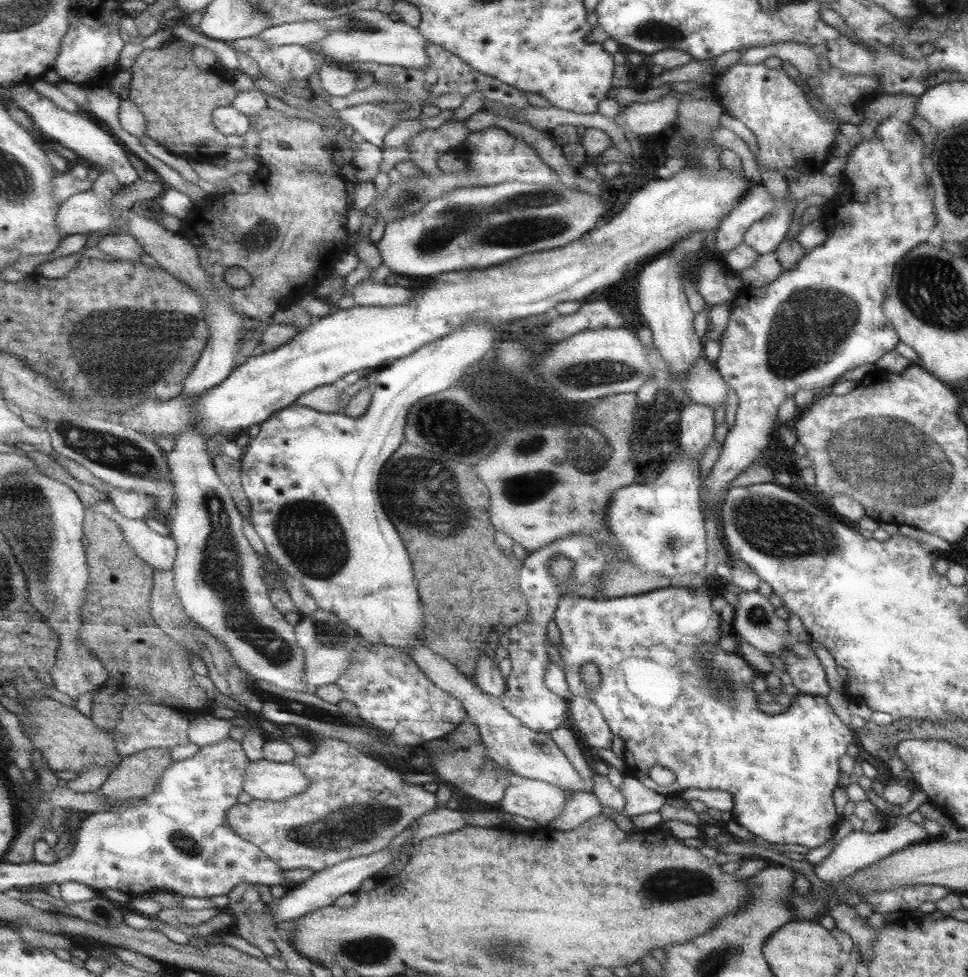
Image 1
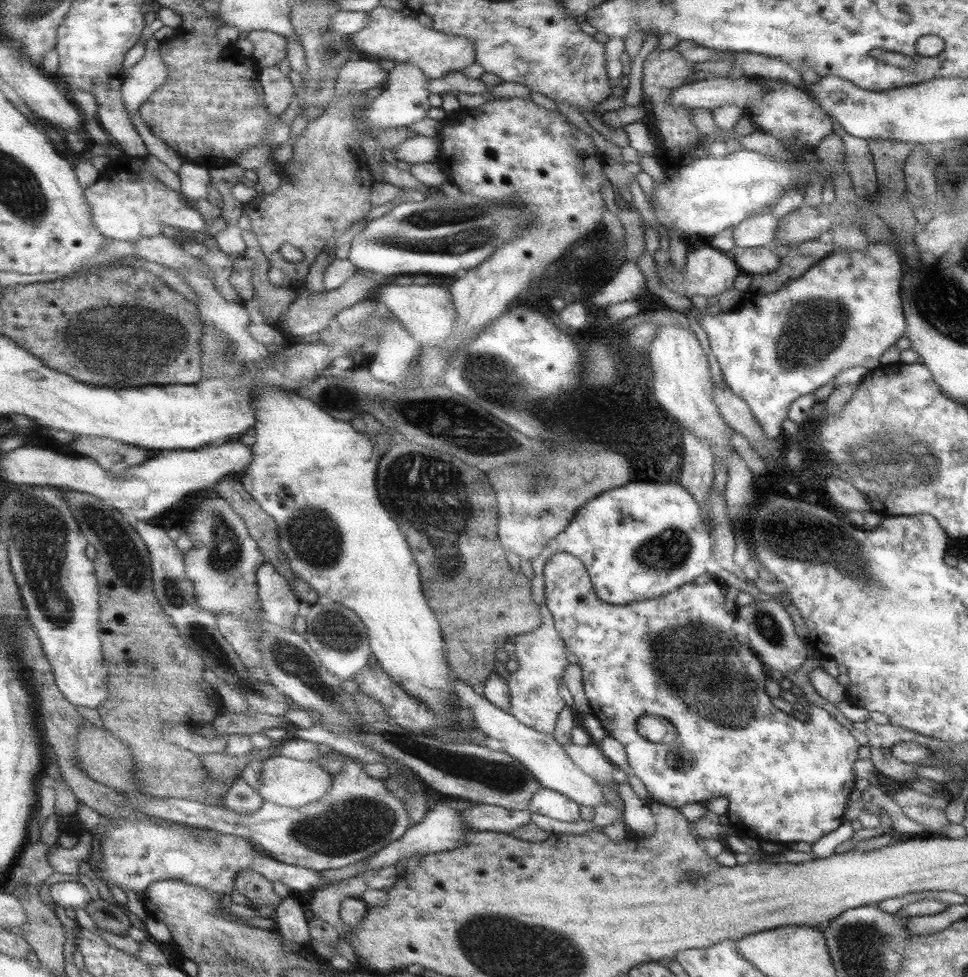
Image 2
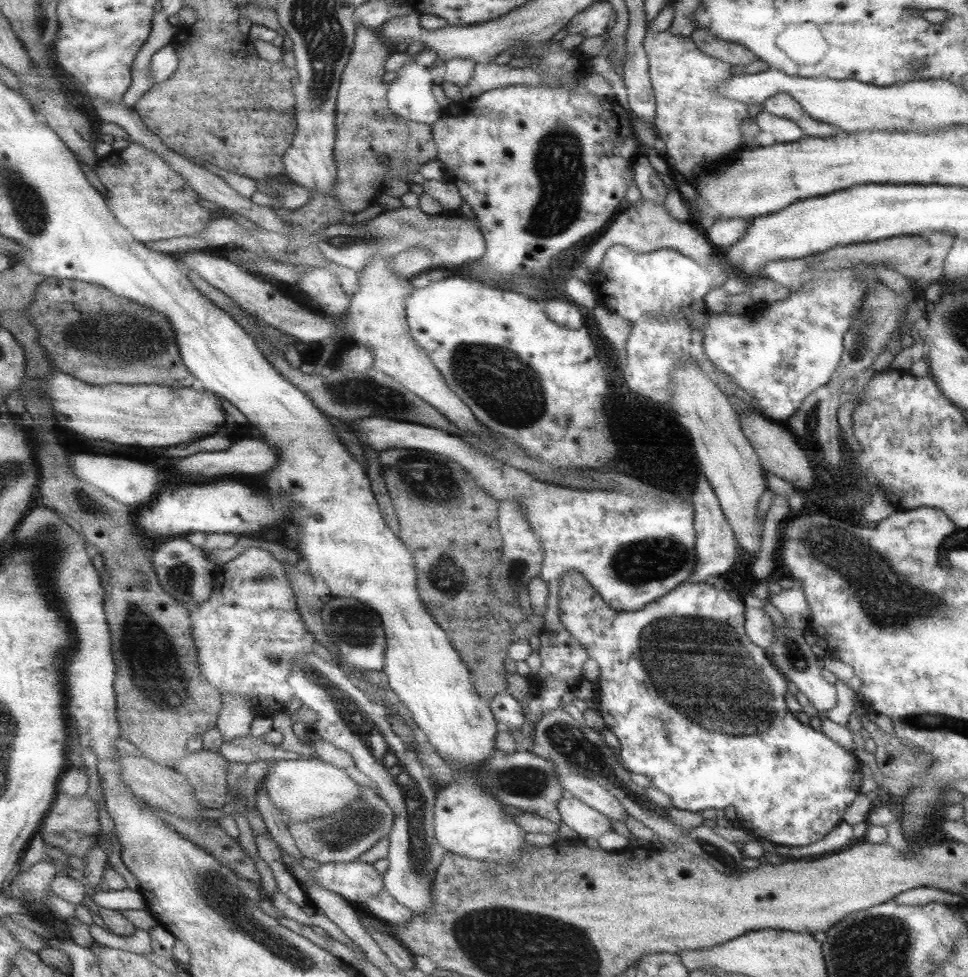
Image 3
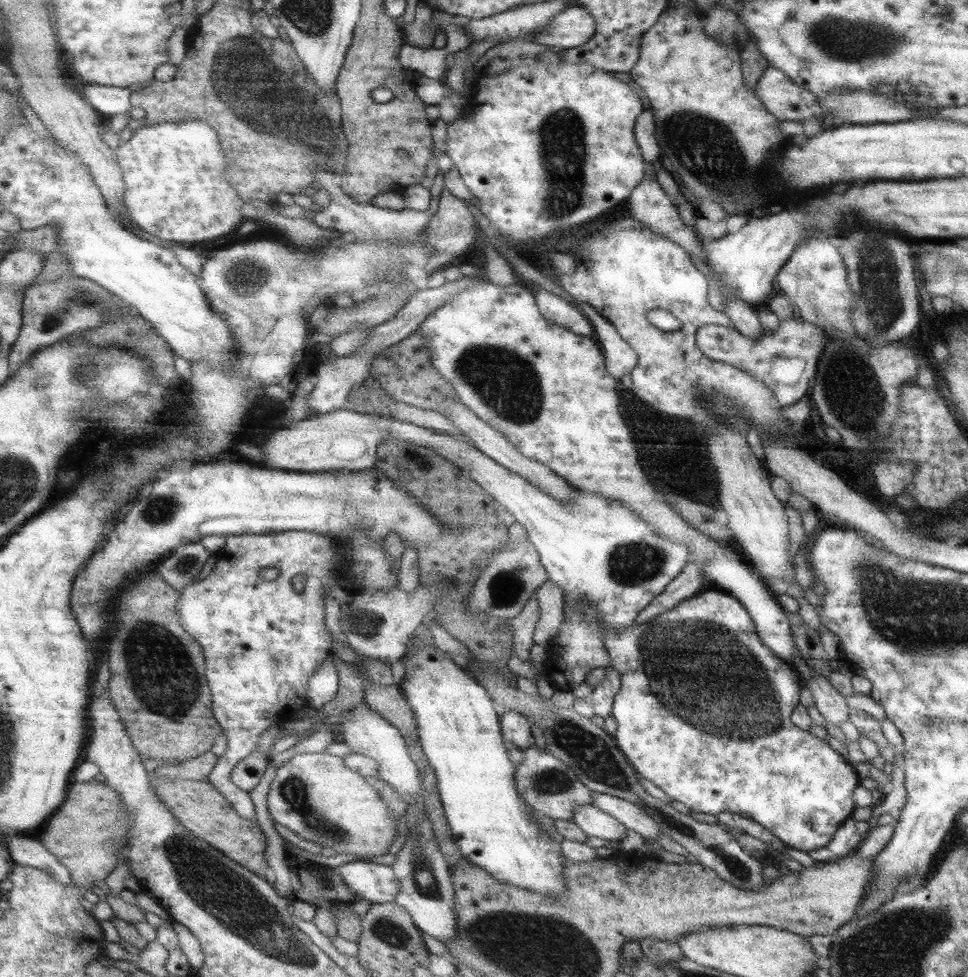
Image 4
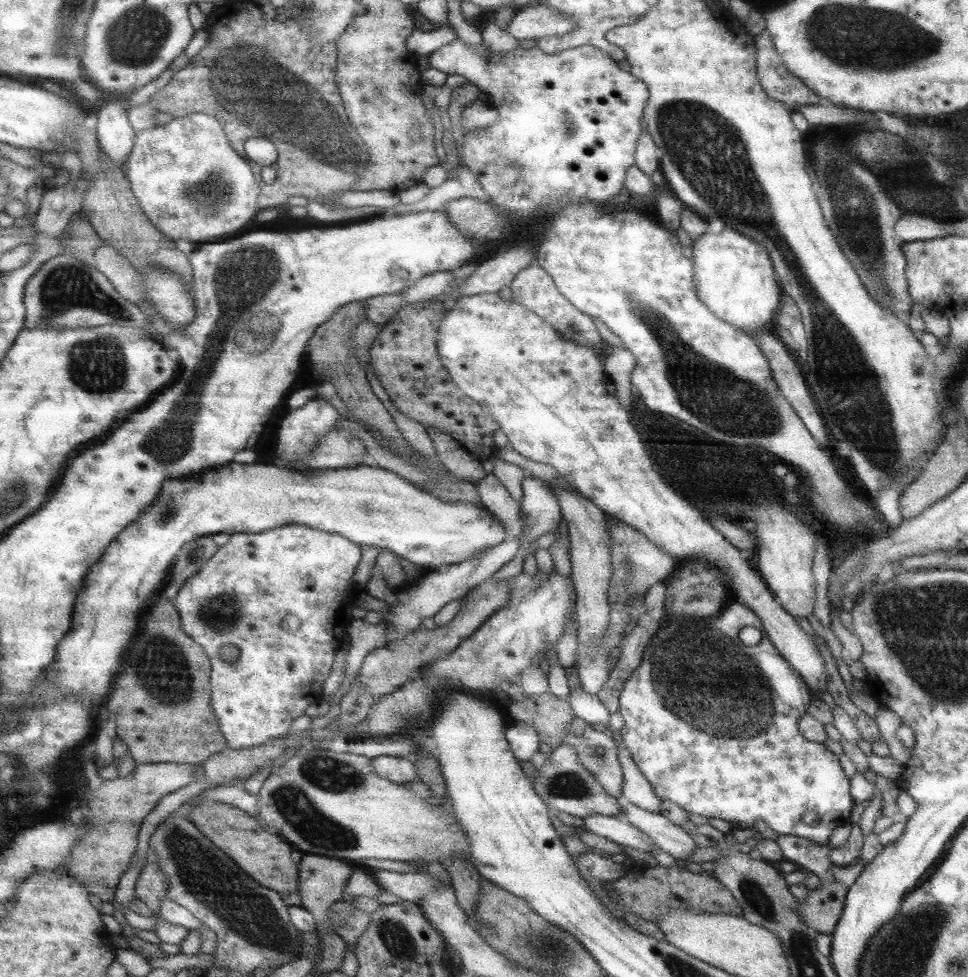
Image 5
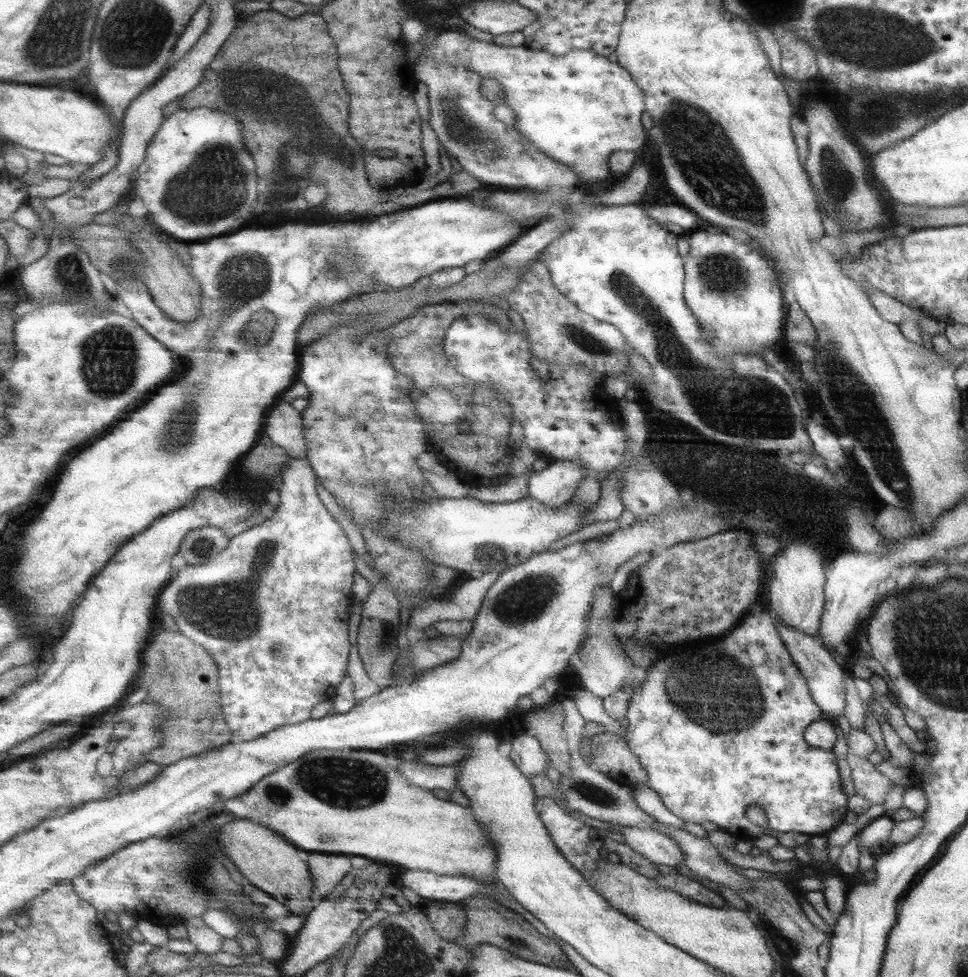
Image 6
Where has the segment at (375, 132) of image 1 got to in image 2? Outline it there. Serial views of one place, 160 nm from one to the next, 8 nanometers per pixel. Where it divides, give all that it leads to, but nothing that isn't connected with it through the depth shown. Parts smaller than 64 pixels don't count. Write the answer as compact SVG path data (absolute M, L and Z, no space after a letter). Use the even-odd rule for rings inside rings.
M395 64L387 73L388 83L385 90L375 97L367 105L362 113L367 124L375 127L377 130L382 128L407 127L410 124L419 122L427 117L427 111L431 106L427 101L427 81L430 79L417 69L417 66L411 64Z

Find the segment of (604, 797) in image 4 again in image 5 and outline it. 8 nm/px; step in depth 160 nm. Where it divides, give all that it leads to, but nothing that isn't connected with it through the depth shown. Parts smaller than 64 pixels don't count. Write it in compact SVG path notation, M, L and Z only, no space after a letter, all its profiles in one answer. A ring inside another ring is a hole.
M629 803L619 808L620 818L624 818L644 832L656 844L656 848L670 854L679 864L687 861L688 856L699 847L685 830L671 823L660 813L646 812Z

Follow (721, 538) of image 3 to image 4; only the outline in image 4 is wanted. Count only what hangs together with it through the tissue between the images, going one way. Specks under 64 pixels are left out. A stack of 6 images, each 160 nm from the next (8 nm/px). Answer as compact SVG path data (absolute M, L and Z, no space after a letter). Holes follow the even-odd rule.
M689 561L679 572L679 575L674 580L671 580L664 587L664 590L660 594L657 594L645 608L637 613L634 624L643 624L654 616L693 597L700 592L704 576L703 571L693 562Z

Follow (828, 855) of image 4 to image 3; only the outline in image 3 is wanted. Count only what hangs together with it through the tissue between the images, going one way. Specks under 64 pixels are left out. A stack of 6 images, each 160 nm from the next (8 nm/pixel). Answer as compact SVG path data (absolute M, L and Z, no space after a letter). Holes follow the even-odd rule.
M841 821L835 828L829 830L821 840L817 840L817 842L813 842L813 844L808 844L807 846L773 844L773 846L779 854L792 860L818 858L819 856L825 856L846 848L853 838L851 825Z

